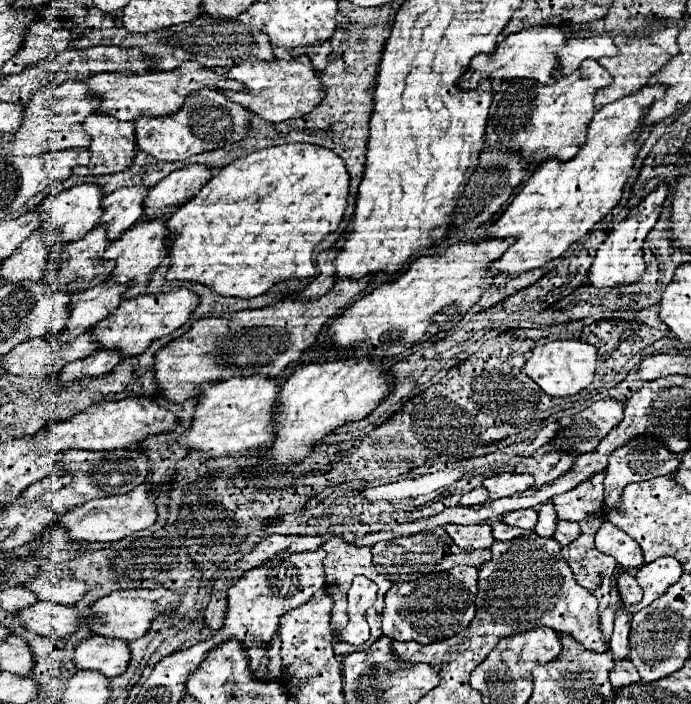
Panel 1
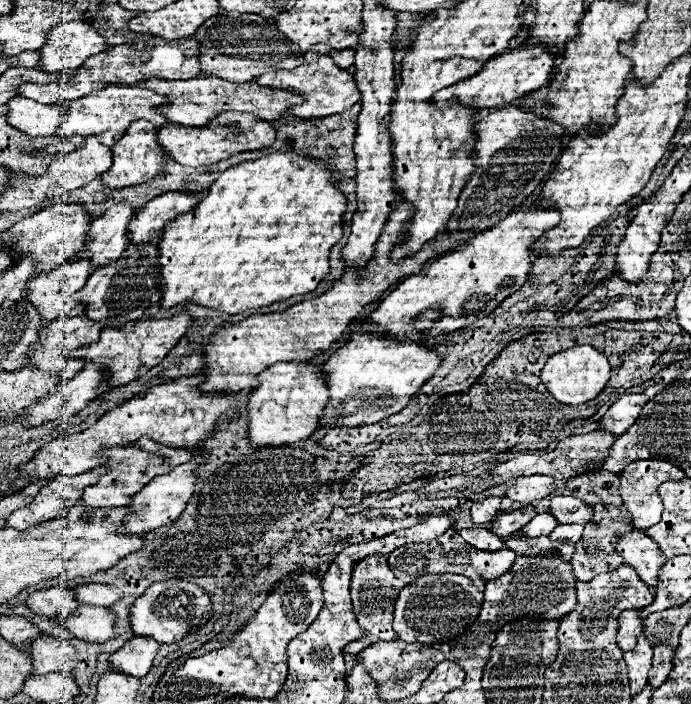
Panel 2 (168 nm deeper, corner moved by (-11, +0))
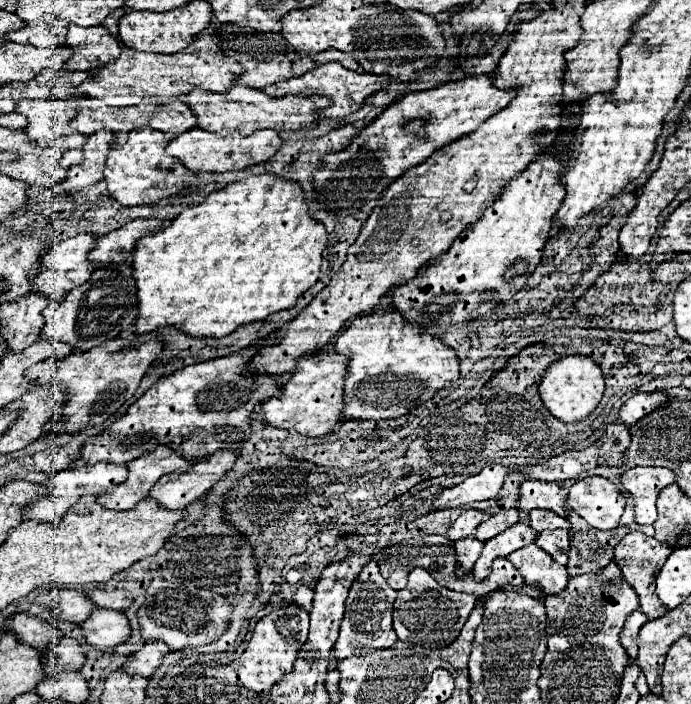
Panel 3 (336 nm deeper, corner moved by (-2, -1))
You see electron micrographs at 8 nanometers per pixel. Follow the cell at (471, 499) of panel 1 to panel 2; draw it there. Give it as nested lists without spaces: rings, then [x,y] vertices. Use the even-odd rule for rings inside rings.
[[[489,497],[489,499],[481,499],[475,501],[471,507],[471,521],[475,523],[475,527],[487,525],[493,521],[493,517],[499,513],[501,509],[501,499],[499,497]]]

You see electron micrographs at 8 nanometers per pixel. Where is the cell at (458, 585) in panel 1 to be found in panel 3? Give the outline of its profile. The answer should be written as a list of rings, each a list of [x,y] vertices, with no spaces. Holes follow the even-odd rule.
[[[414,568],[408,576],[408,586],[398,590],[398,598],[394,602],[394,632],[402,642],[420,644],[424,648],[444,648],[456,640],[474,604],[476,596],[448,590],[440,586],[426,570]]]

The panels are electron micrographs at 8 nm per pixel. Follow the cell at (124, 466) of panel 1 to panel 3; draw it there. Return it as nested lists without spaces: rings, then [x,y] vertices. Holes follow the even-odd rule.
[[[158,446],[154,452],[142,454],[140,458],[128,462],[128,478],[110,488],[110,492],[100,494],[98,502],[112,510],[130,510],[148,496],[160,476],[168,472],[188,472],[192,464],[192,460],[182,458],[178,452]]]

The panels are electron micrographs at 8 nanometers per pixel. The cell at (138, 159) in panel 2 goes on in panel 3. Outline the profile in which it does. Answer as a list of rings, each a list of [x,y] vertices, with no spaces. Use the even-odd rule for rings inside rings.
[[[136,128],[128,132],[128,142],[122,146],[114,146],[108,152],[104,182],[108,184],[108,194],[118,200],[122,206],[138,206],[138,204],[156,204],[164,196],[178,194],[184,186],[198,184],[182,162],[168,156],[164,146],[174,138],[172,132],[158,132],[152,128]]]

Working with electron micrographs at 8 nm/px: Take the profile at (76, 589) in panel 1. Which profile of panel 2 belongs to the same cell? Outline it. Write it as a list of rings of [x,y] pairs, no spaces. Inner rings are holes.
[[[97,583],[77,585],[75,595],[77,595],[79,603],[101,605],[101,607],[111,607],[113,603],[117,603],[123,597],[121,589],[111,587],[111,585],[97,585]]]

